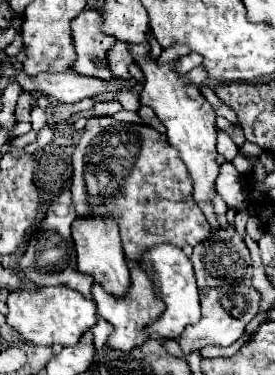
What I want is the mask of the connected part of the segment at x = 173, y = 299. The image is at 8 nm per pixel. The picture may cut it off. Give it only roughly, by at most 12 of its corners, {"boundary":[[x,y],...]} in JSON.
{"boundary":[[158,244],[140,264],[166,310],[150,338],[174,338],[200,318],[192,262]]}

